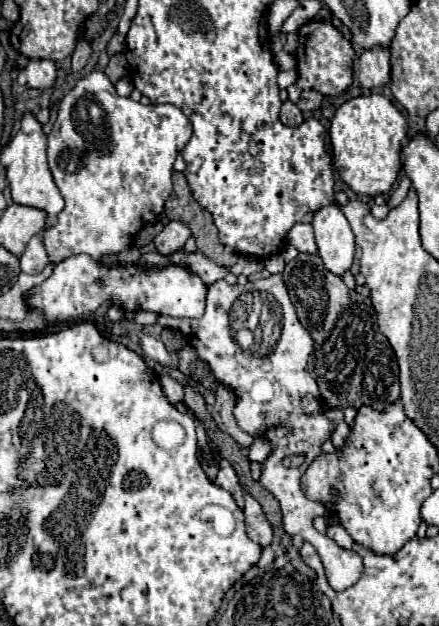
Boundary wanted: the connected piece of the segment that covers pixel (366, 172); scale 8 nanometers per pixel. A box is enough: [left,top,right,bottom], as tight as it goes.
[330,94,406,194]

